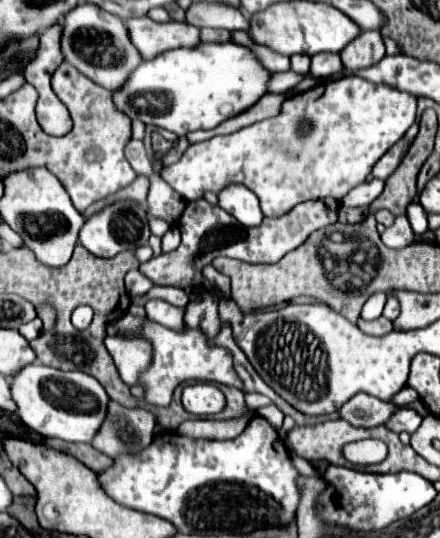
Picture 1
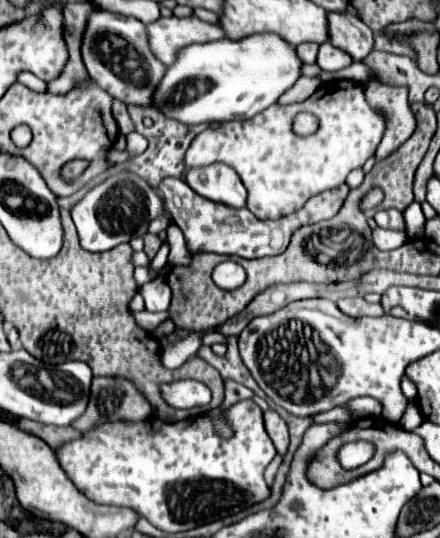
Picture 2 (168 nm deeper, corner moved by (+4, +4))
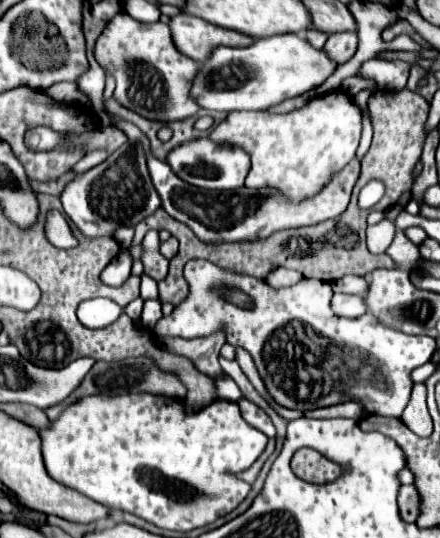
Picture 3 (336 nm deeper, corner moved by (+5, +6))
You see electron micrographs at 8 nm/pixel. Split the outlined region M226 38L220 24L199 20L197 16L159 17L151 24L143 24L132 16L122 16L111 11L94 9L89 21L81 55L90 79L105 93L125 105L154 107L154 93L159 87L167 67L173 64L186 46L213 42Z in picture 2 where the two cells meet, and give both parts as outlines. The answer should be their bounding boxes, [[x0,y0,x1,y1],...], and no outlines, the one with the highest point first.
[[81,8,167,107],[146,16,226,67]]

